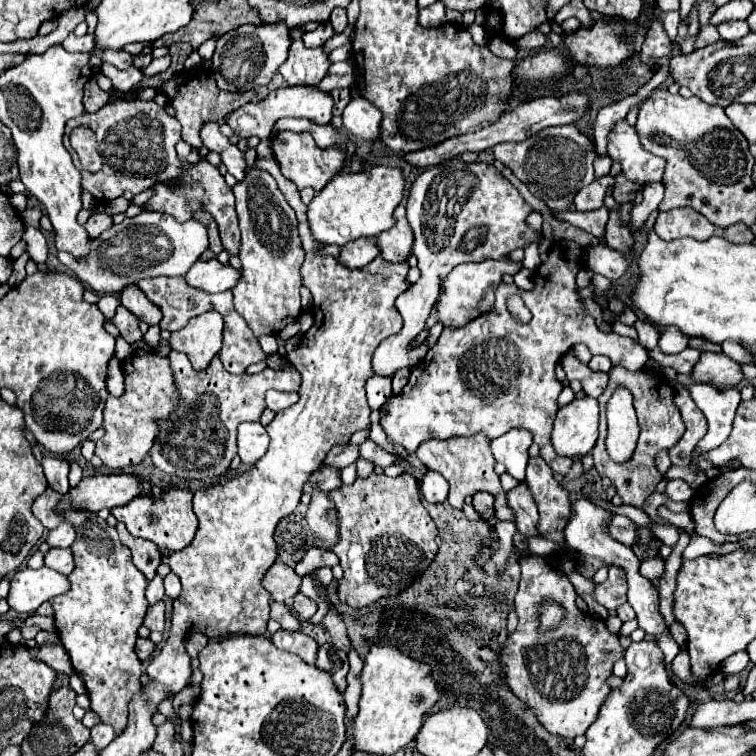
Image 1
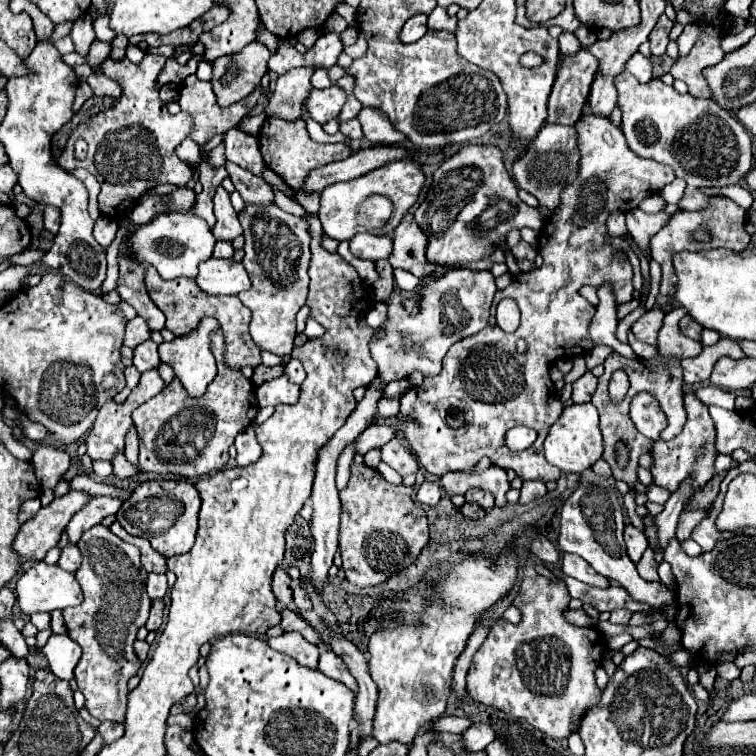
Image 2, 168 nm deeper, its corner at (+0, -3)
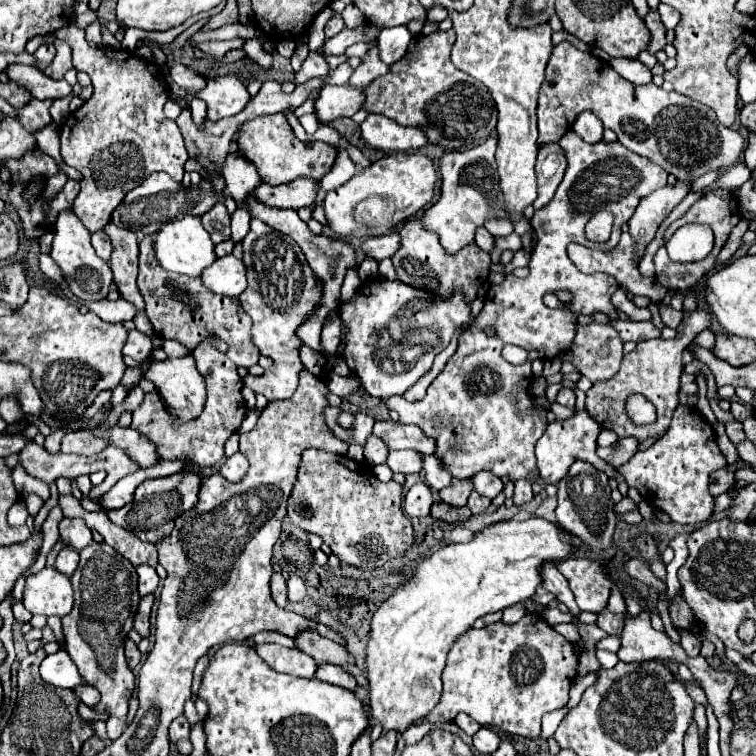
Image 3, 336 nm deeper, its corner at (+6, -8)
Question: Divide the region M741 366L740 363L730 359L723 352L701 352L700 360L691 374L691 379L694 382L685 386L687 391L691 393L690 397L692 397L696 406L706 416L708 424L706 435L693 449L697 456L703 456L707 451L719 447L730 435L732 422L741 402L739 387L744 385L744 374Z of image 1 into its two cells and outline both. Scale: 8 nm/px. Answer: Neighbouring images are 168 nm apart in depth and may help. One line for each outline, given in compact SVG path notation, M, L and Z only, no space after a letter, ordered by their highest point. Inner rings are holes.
M701 352L691 379L698 383L709 383L714 387L740 387L744 385L741 366L723 352Z
M693 382L685 388L707 419L706 435L693 449L697 456L703 456L707 451L719 447L730 435L741 402L739 387L714 387L709 383Z

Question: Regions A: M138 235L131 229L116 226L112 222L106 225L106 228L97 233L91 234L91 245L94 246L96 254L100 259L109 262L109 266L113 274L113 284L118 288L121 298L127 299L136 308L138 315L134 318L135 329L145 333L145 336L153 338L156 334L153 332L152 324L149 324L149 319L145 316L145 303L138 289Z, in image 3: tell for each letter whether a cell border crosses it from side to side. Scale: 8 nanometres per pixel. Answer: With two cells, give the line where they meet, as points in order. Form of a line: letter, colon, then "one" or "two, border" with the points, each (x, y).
A: two, border (102, 230), (105, 232), (112, 247), (109, 262)

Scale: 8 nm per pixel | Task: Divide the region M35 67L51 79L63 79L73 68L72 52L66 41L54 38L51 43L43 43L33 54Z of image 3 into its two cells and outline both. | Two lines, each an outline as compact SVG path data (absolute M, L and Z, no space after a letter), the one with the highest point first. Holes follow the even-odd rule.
M54 38L51 41L51 46L55 48L53 60L44 69L44 75L51 79L63 79L64 74L73 68L72 52L66 41Z
M43 43L40 45L33 54L35 67L37 67L38 70L43 71L43 69L53 60L54 54L55 48L51 46L51 43Z

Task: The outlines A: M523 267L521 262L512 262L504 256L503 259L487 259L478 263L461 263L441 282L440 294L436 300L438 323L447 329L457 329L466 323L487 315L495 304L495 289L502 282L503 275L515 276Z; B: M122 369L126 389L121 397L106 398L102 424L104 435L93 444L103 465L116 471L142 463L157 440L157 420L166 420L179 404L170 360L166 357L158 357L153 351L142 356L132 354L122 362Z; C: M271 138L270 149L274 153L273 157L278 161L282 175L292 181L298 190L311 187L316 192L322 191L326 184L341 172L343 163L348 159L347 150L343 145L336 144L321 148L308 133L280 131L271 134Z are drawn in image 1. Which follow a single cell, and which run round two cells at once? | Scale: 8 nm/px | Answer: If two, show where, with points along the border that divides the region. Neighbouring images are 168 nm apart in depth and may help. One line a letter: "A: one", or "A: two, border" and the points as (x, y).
A: one
B: one
C: one

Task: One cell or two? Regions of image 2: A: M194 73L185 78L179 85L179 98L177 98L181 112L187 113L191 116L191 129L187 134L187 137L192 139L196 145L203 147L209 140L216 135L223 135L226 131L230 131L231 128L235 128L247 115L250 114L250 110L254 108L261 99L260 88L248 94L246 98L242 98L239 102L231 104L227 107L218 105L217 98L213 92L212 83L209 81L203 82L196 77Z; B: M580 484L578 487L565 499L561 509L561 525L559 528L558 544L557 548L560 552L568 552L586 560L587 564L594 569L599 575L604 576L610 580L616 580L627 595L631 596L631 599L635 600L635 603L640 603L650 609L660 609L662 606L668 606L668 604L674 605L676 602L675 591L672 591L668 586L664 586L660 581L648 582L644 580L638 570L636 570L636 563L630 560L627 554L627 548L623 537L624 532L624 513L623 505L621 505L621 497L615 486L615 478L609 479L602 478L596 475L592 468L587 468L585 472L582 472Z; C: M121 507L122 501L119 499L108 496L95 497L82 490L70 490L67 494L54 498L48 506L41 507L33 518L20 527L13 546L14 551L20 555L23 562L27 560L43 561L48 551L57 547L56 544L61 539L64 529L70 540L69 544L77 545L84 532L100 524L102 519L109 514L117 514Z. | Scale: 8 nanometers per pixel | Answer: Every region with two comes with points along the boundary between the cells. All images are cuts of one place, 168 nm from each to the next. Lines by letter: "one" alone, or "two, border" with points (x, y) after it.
A: one
B: one
C: two, border (94, 496), (70, 518), (65, 529)

